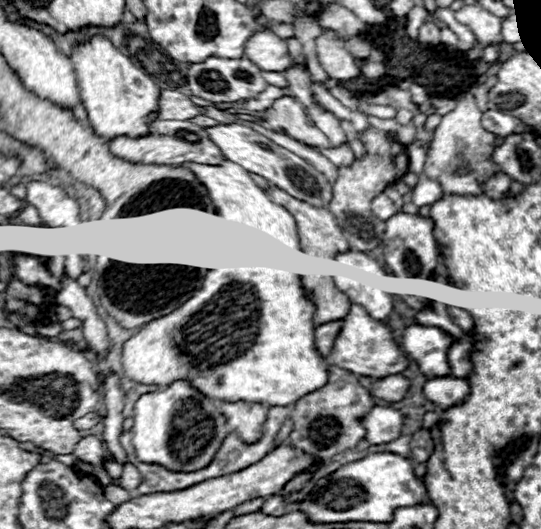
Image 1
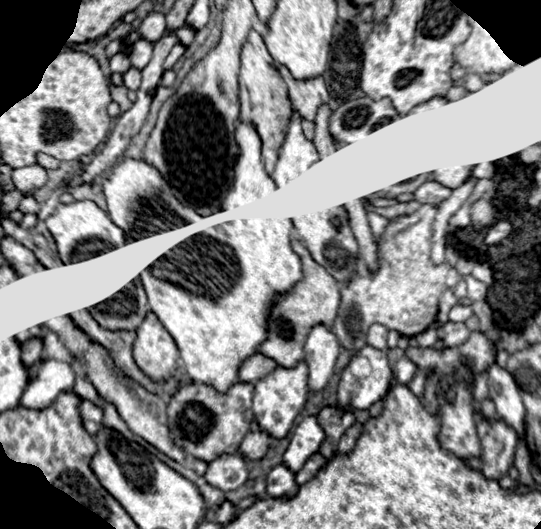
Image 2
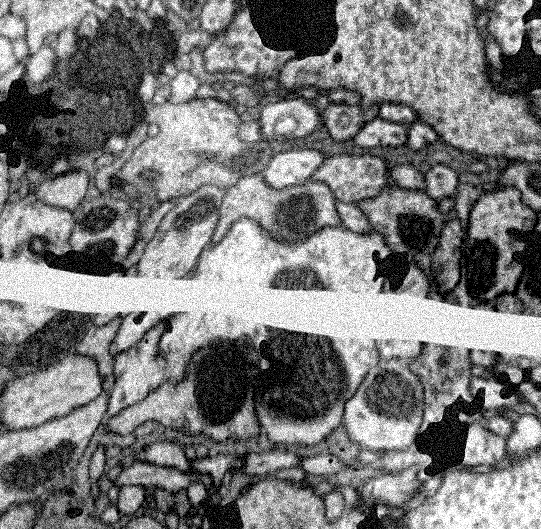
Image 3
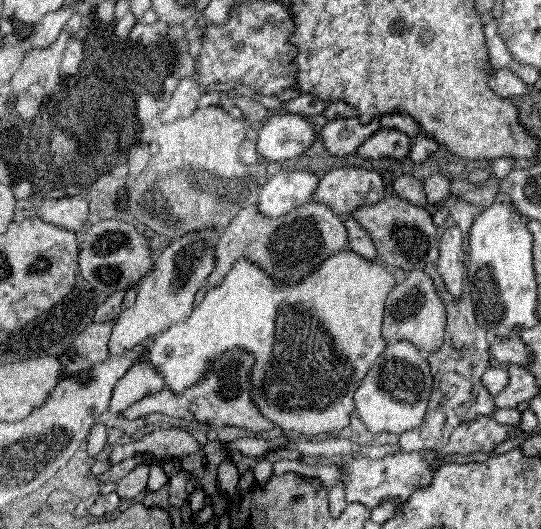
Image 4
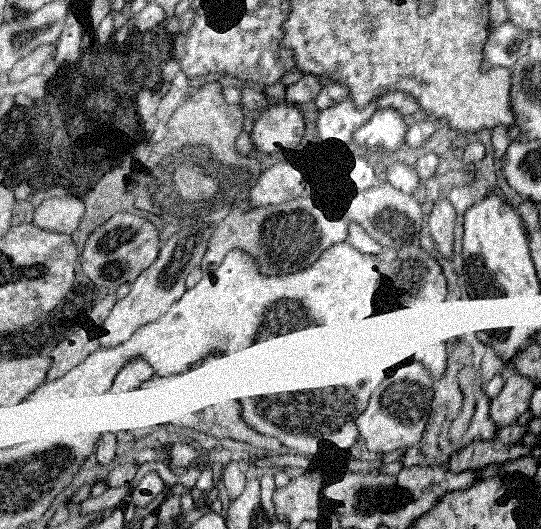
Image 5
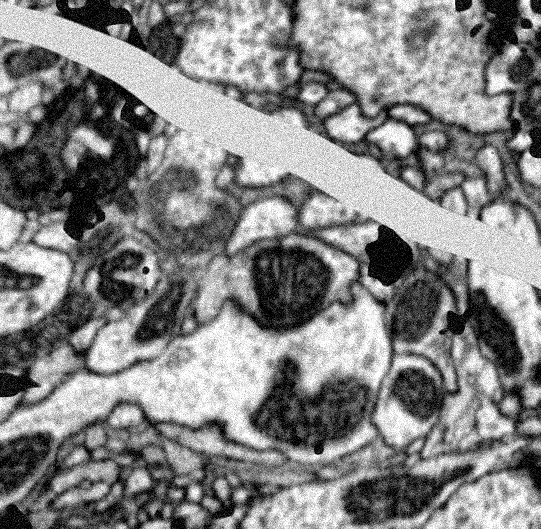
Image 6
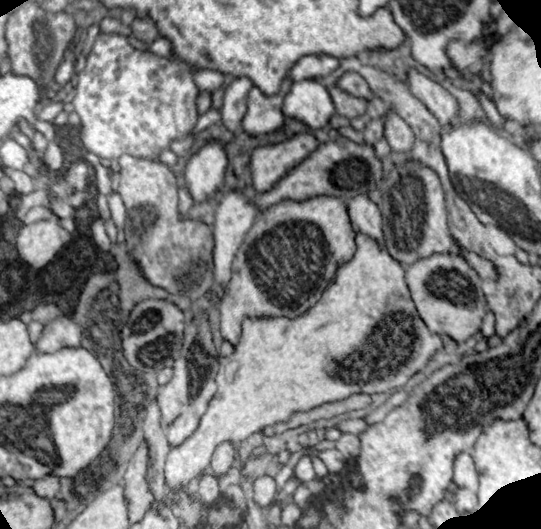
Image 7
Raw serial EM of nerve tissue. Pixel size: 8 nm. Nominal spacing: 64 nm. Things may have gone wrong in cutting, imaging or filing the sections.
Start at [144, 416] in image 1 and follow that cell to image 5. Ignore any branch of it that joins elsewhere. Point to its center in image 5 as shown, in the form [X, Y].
[398, 411]

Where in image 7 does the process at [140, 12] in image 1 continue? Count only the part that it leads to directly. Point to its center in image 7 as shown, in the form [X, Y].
[49, 486]

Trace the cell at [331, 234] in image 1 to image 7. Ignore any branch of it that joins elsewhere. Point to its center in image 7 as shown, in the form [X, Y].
[284, 266]

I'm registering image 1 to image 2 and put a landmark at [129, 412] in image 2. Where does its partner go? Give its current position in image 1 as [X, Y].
[283, 478]

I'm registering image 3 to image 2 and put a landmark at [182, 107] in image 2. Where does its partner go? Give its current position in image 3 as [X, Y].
[209, 420]

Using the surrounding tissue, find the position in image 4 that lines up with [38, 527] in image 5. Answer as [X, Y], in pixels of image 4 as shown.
[29, 504]

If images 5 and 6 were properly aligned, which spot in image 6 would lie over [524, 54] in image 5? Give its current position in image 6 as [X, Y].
[533, 76]

